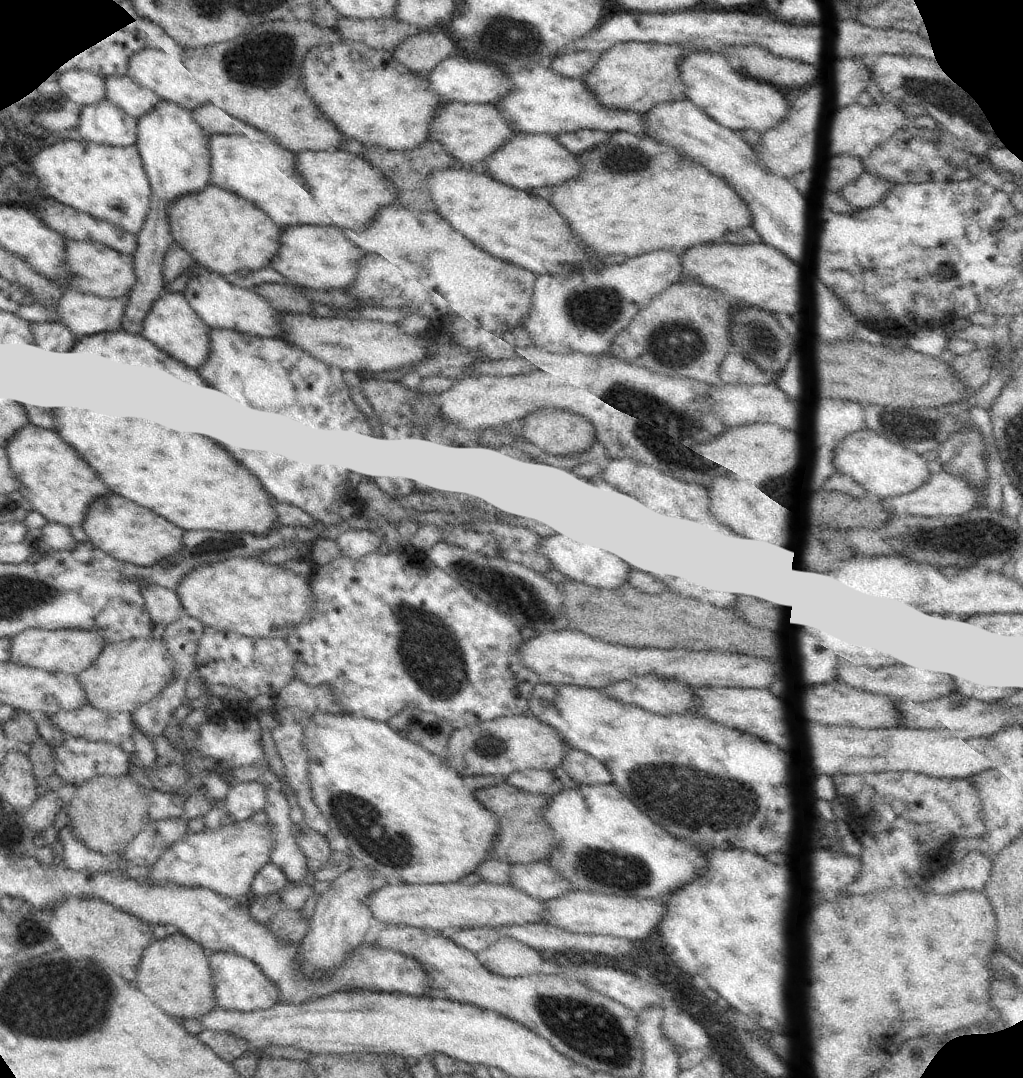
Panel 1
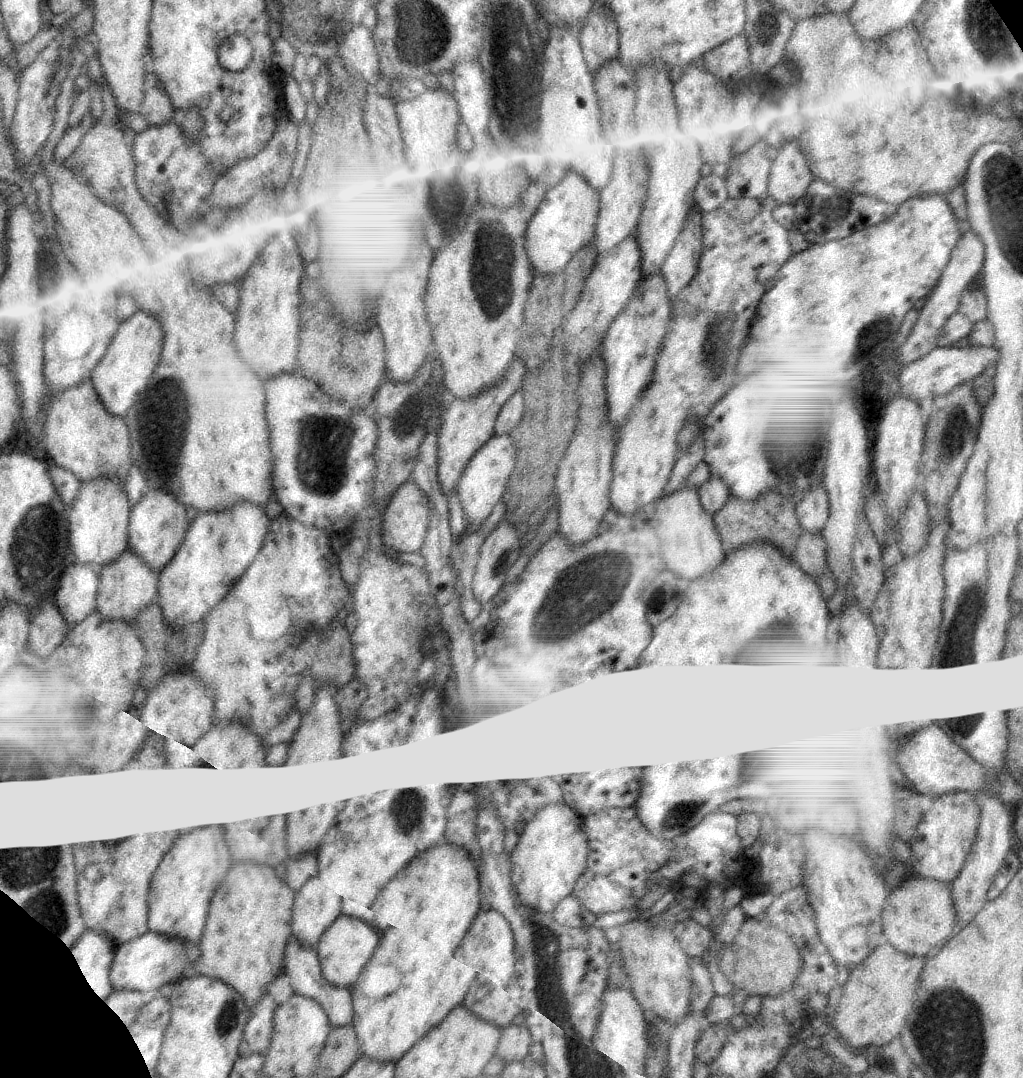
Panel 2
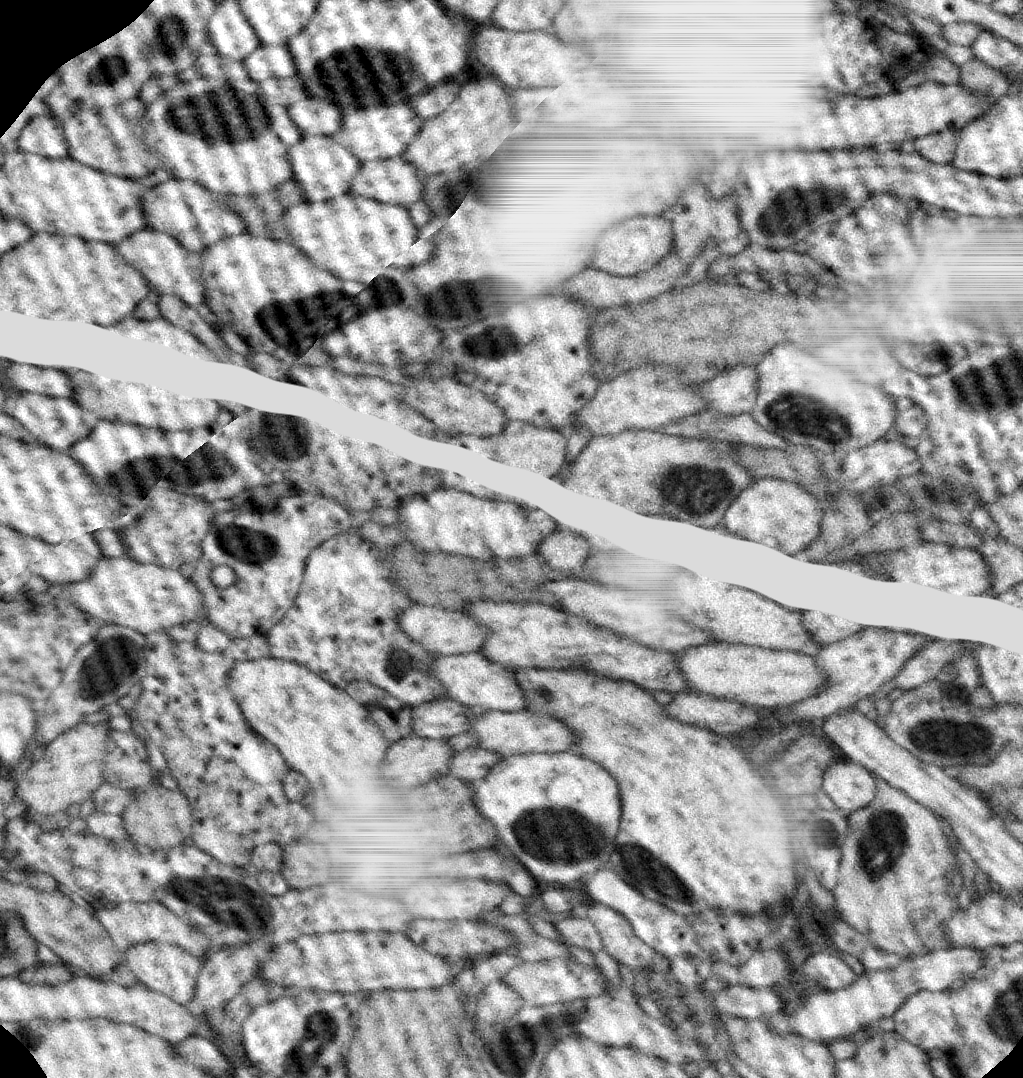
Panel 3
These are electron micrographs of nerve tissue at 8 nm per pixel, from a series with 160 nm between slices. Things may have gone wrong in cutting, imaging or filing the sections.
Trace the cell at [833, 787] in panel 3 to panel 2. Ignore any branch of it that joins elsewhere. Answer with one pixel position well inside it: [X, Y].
[790, 177]

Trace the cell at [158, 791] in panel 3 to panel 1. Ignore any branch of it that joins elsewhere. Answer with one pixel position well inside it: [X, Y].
[107, 814]

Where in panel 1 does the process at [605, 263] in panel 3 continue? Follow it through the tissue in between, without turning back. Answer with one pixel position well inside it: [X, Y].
[759, 275]

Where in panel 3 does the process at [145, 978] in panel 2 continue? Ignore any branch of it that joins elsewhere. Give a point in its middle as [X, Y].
[45, 138]

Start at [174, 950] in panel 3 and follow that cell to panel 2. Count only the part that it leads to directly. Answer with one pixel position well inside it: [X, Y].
[918, 917]

